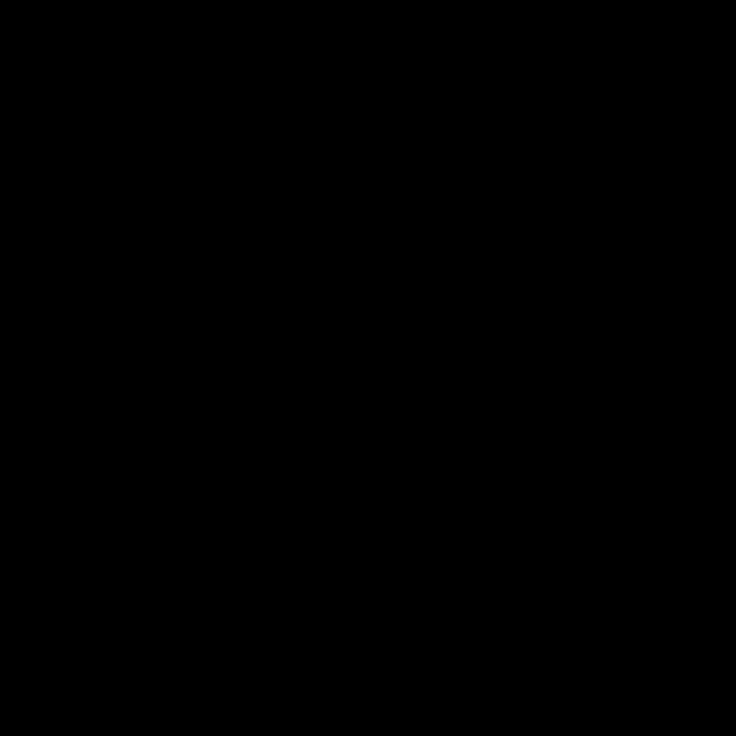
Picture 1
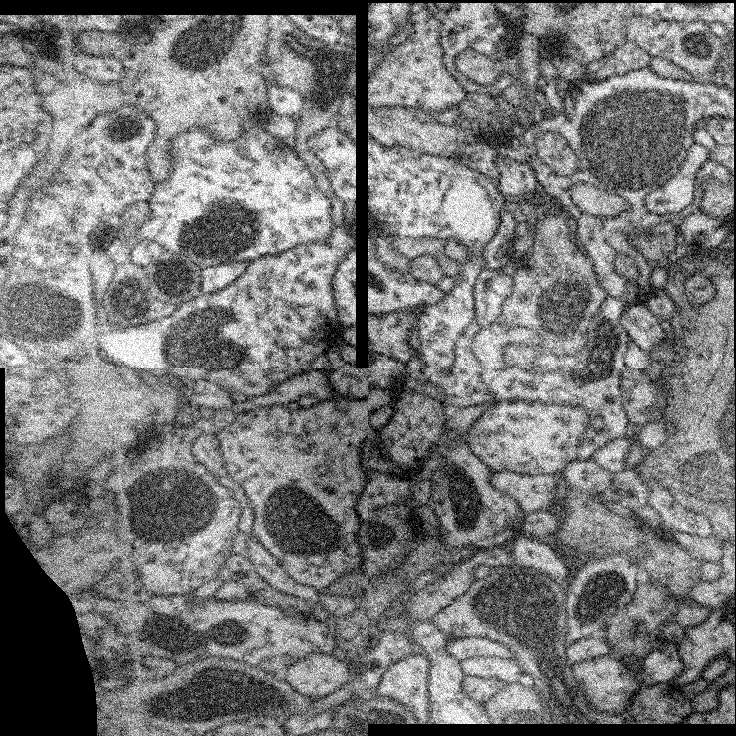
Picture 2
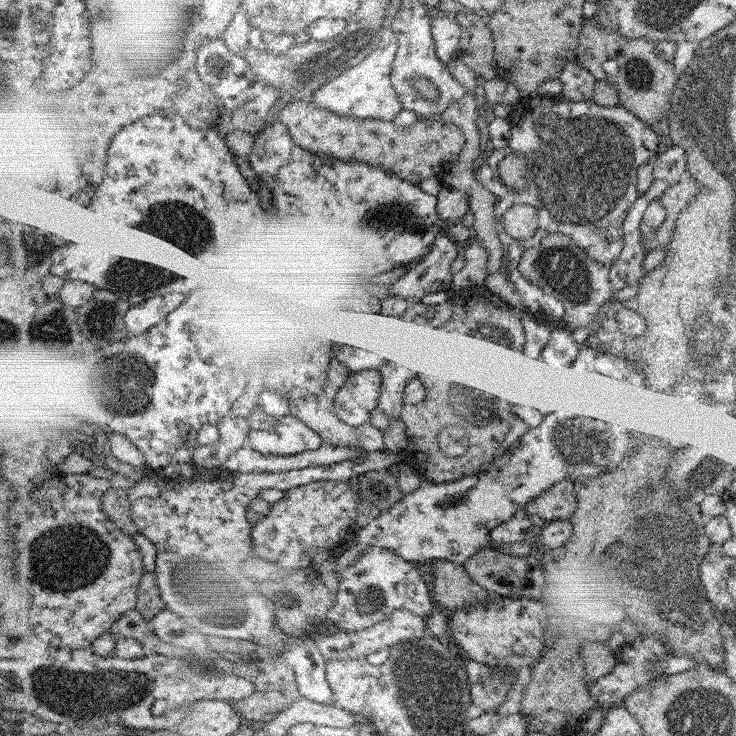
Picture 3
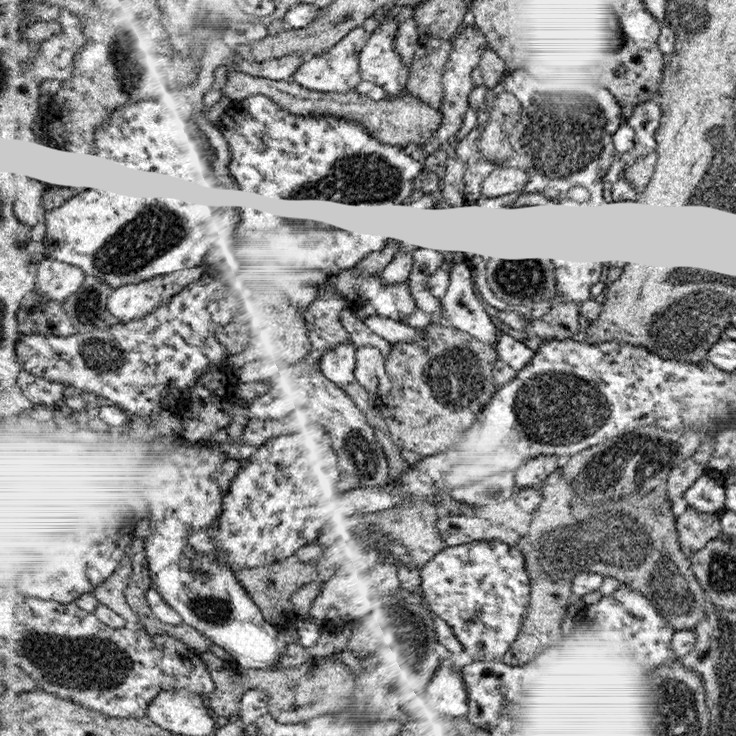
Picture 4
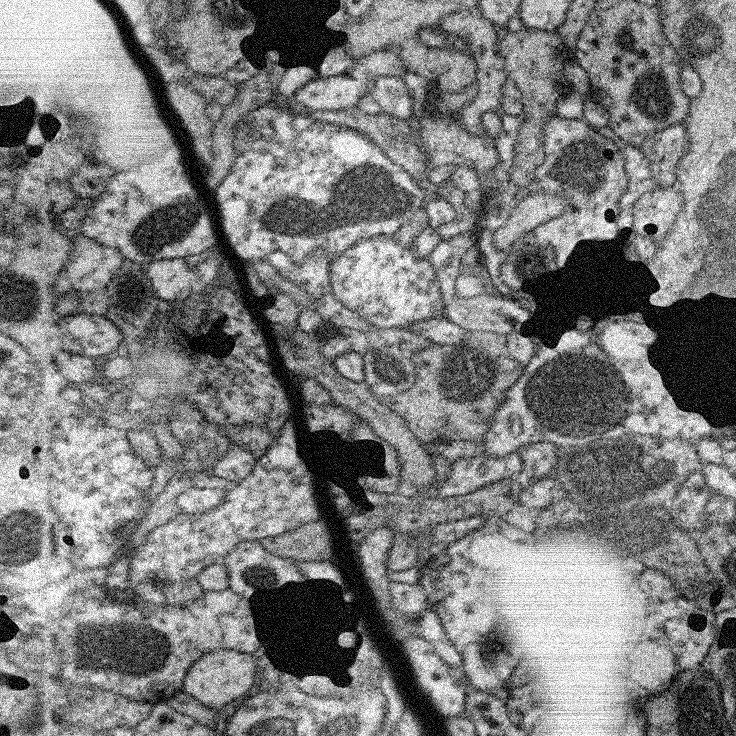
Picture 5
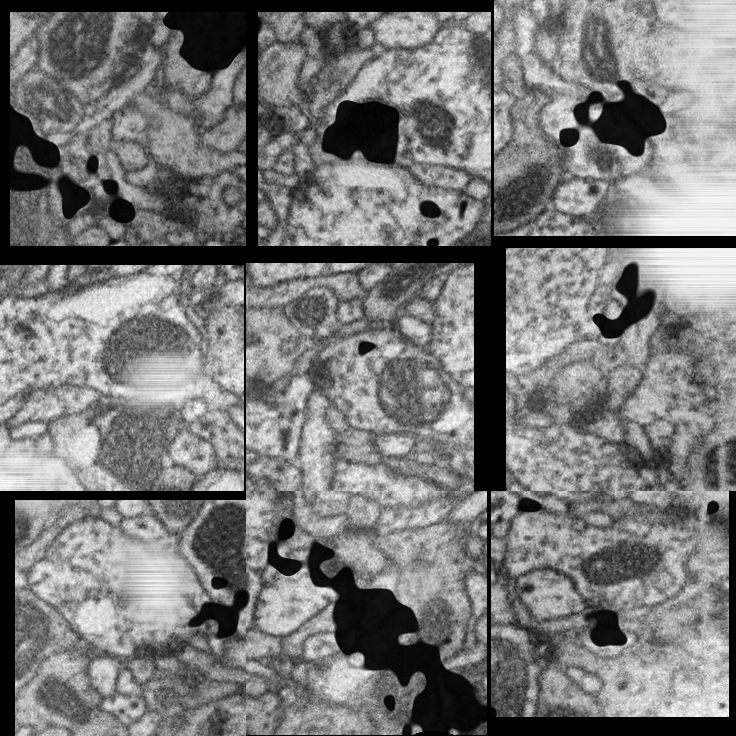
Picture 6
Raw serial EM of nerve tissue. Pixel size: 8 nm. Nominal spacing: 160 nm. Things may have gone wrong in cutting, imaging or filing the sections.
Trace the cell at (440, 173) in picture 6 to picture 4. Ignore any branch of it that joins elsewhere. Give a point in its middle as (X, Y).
(302, 287)

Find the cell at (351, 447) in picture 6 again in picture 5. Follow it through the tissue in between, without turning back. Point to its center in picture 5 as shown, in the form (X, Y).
(422, 522)

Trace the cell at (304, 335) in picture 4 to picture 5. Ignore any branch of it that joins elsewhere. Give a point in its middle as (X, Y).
(282, 309)

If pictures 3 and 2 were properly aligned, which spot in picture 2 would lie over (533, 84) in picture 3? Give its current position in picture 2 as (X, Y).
(584, 62)

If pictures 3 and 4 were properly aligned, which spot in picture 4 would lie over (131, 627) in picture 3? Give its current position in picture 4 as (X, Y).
(114, 594)

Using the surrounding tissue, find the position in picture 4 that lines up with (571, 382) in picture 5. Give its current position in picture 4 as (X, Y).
(553, 395)

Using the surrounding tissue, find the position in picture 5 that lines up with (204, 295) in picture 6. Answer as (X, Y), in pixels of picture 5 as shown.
(515, 343)

